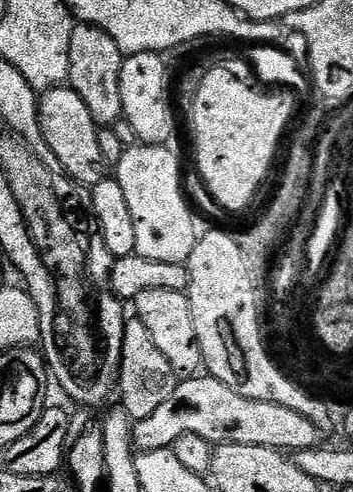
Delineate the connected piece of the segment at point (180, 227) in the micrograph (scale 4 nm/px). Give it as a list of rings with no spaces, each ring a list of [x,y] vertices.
[[[138,145],[125,148],[123,157],[115,165],[115,178],[127,197],[131,221],[135,221],[135,252],[151,261],[188,264],[199,238],[197,223],[189,212],[189,203],[181,192],[181,163],[169,145]]]

